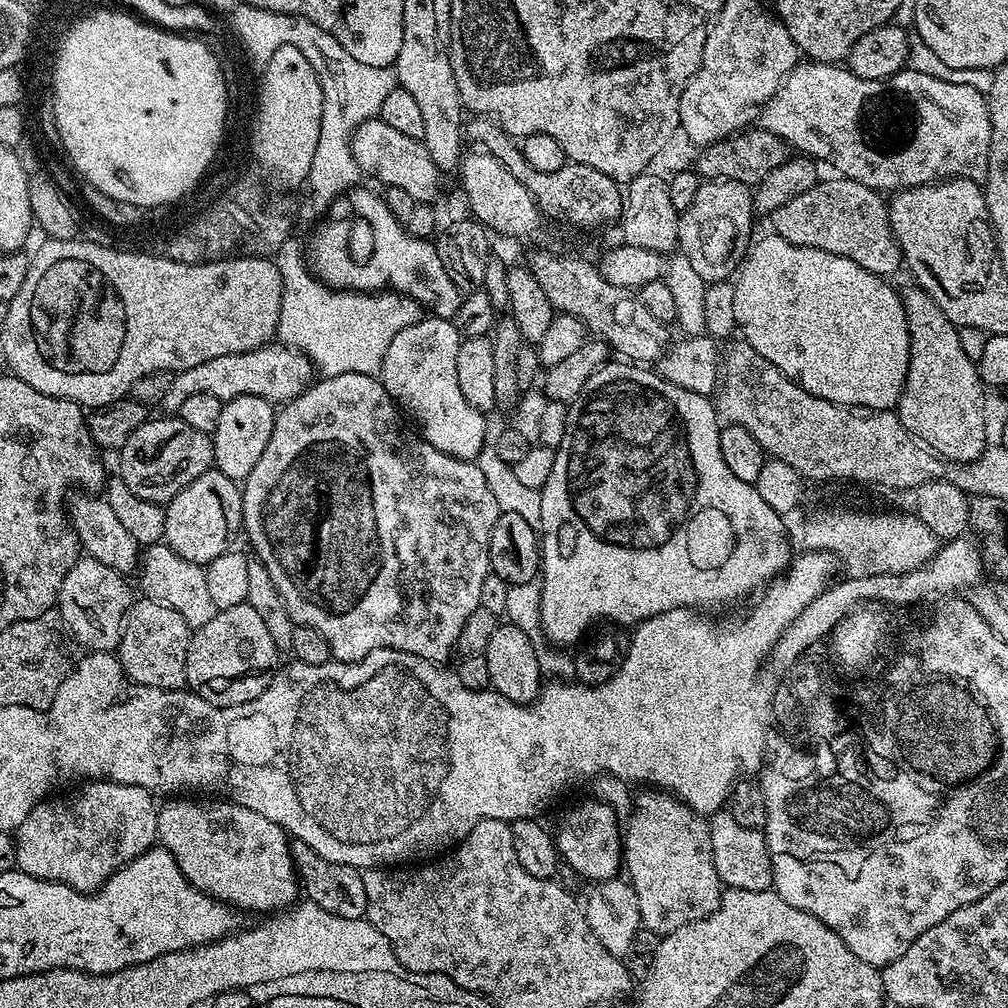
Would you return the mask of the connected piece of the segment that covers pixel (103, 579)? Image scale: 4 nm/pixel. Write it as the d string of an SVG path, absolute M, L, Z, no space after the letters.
M87 554L81 555L70 570L70 574L66 574L60 591L58 611L63 627L67 629L70 636L70 631L72 631L73 638L78 643L85 644L85 649L94 652L112 652L120 644L124 618L134 603L134 595L132 596L132 592L124 580L127 579L121 573L110 570L110 566L102 566L102 562L98 562L94 557Z

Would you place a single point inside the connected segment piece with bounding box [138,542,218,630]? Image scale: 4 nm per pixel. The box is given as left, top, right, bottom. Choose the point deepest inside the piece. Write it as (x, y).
(165, 577)

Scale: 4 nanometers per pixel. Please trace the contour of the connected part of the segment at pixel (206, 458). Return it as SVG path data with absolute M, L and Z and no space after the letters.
M149 418L134 434L130 434L130 442L120 449L119 476L126 486L138 494L138 498L146 498L155 504L164 504L175 498L183 488L190 486L194 478L198 478L213 467L212 438L202 430L194 430L194 426L186 426L178 418L156 420Z

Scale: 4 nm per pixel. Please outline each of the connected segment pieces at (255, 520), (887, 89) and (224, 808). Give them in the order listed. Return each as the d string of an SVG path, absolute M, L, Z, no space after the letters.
M338 374L317 379L309 383L301 396L287 401L277 411L270 442L266 442L262 458L258 458L254 470L250 470L250 474L242 482L242 532L245 537L248 535L248 540L256 551L253 552L255 559L260 560L266 570L270 570L270 578L274 578L274 586L278 586L278 594L292 623L318 630L318 634L322 634L322 638L326 638L330 646L332 659L341 660L343 664L358 662L374 650L393 648L406 654L414 654L423 660L431 660L437 666L443 665L447 661L444 659L456 652L458 634L462 634L466 618L470 618L470 614L474 614L474 610L480 607L482 581L490 571L490 534L501 511L498 502L494 502L494 494L490 494L490 486L486 486L486 478L479 463L447 456L442 450L430 446L430 442L426 442L415 431L404 432L400 416L402 417L401 409L376 376Z
M800 62L785 76L780 88L762 109L762 127L778 134L789 149L817 162L829 164L845 180L862 182L881 194L895 194L901 188L917 188L942 180L983 181L990 154L990 114L985 93L905 70L885 80L858 78L839 63Z
M204 798L169 800L172 801L165 808L163 805L159 809L156 818L158 844L172 855L174 862L178 862L182 874L186 874L186 878L198 891L216 900L223 900L229 908L241 913L276 914L287 909L297 899L298 877L296 864L292 860L290 840L284 829L270 822L270 818L262 818L258 810L246 810L246 806L238 806L223 798L217 799L217 804L207 804Z

